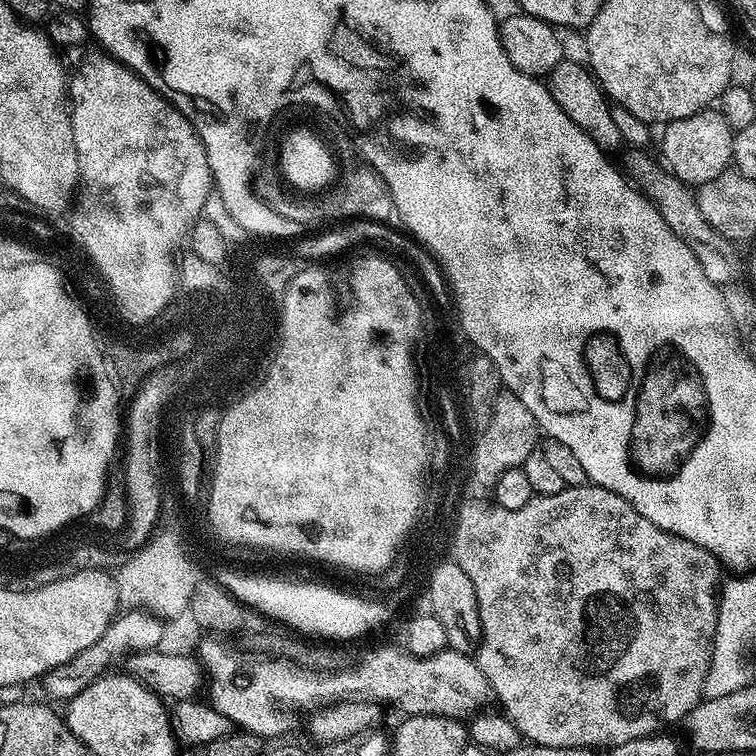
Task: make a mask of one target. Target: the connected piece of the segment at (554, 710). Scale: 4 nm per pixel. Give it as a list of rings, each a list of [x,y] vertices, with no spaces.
[[[591,482],[573,488],[564,487],[558,494],[538,496],[518,510],[516,516],[486,516],[490,522],[470,522],[468,534],[459,533],[460,548],[470,548],[470,566],[466,566],[474,583],[480,615],[480,638],[474,652],[476,665],[482,670],[484,683],[500,699],[499,707],[514,722],[527,743],[551,748],[591,748],[607,750],[622,742],[642,738],[651,732],[667,729],[667,724],[683,721],[704,699],[706,676],[712,661],[712,640],[716,637],[718,581],[722,565],[710,550],[686,542],[642,518],[626,498]]]

